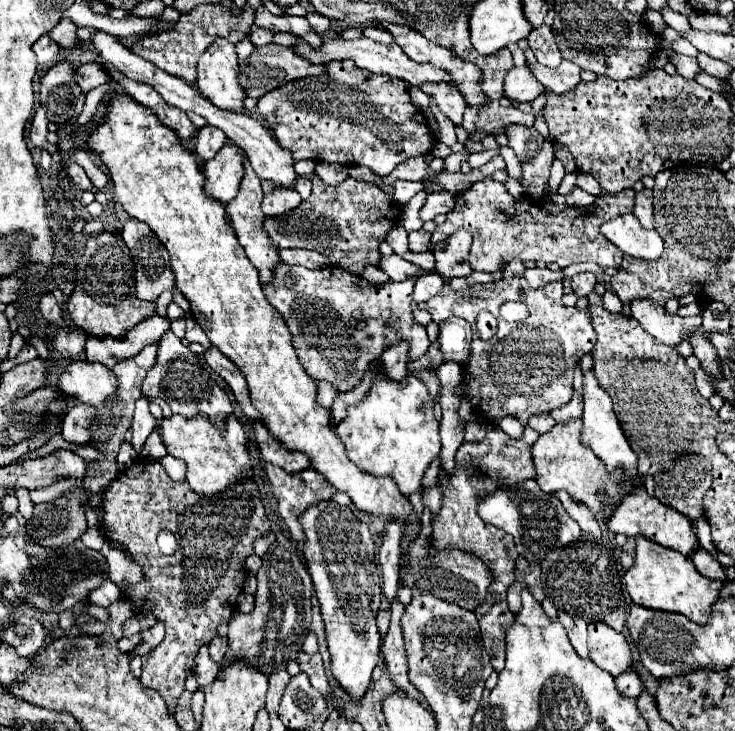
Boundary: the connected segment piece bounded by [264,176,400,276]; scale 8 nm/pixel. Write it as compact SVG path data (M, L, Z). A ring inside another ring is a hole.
M312 176L312 182L314 190L308 202L302 202L298 208L284 216L266 218L264 226L274 244L278 248L302 248L320 252L332 266L344 268L346 272L358 276L366 266L378 266L382 258L378 246L400 220L398 202L376 184L358 182L354 178L346 178L338 186L328 186L318 176Z

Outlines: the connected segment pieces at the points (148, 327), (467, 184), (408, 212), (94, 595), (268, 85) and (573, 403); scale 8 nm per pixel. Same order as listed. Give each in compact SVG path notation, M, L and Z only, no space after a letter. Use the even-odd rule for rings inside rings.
M152 316L132 328L124 338L88 338L86 360L100 362L106 368L114 368L116 362L140 354L148 344L158 344L160 336L170 328L170 320L162 316Z
M502 156L492 158L488 164L472 169L469 173L463 173L461 171L448 173L442 171L430 181L434 184L438 184L438 186L441 185L451 194L459 194L468 190L475 182L482 181L485 177L489 177L490 174L492 174L494 170L498 170L498 168L504 168Z
M420 190L402 208L402 220L400 220L400 224L406 228L406 232L412 232L412 230L420 230L422 228L424 222L420 220L420 210L422 210L422 206L426 202L426 196L428 196L428 192L426 190Z
M104 580L104 584L98 590L92 590L88 594L88 602L90 604L104 606L104 608L110 606L112 602L116 602L116 600L120 600L120 588L110 580Z
M268 44L262 48L254 48L254 52L240 62L240 84L246 92L246 96L254 96L260 98L266 92L286 84L288 80L298 80L298 78L308 78L308 76L320 76L326 72L326 66L322 64L312 64L308 60L304 60L302 56L296 56L290 48L286 46L278 46L278 44Z
M574 391L568 406L562 406L560 410L554 410L552 416L556 418L556 422L568 420L568 418L580 418L582 416L582 396Z

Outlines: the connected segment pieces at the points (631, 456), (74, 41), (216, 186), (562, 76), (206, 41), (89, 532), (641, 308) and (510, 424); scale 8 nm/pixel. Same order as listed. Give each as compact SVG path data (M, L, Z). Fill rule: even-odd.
M592 370L584 374L582 396L584 396L584 416L582 416L584 430L582 430L582 436L580 436L582 444L590 446L594 450L594 454L608 466L608 472L612 472L612 470L616 470L620 466L628 478L636 478L638 476L638 470L636 470L638 458L636 458L634 450L630 448L630 444L628 444L620 424L618 424L618 418L616 418L616 414L612 410L610 396L600 388L600 384L598 384Z
M69 18L60 20L60 24L56 24L56 28L48 34L60 48L64 50L74 50L82 44L82 40L76 36L78 26Z
M228 142L216 154L216 158L204 162L202 172L206 176L208 198L216 198L218 202L228 204L238 194L240 180L244 174L242 158L244 158L244 150L240 150L234 142Z
M562 60L560 68L548 68L542 64L528 64L528 68L546 90L552 90L556 94L564 94L576 88L580 82L580 68L576 68L576 64L570 60Z
M204 4L204 6L194 8L190 14L180 16L174 30L162 32L162 34L156 34L156 36L146 36L146 38L138 40L130 50L134 54L138 54L140 58L150 60L160 70L164 70L172 76L178 76L178 78L186 80L188 84L194 84L196 82L196 58L200 54L204 54L204 50L212 44L212 40L216 40L216 36L224 36L226 40L234 40L234 44L248 38L250 36L250 26L254 24L254 12L256 10L250 4L246 4L240 10L238 16L228 12L228 8L224 8L224 6Z
M88 527L80 539L86 547L99 551L105 541L105 535L103 531L98 527Z
M650 298L632 300L628 306L630 306L632 316L642 324L646 332L650 332L654 338L670 346L684 340L686 336L684 332L700 328L702 324L702 314L684 318L678 315L669 316L663 306Z
M506 416L504 420L500 420L500 428L502 428L508 436L512 436L512 438L518 438L518 436L524 432L524 426L522 426L516 418L512 418L512 416Z

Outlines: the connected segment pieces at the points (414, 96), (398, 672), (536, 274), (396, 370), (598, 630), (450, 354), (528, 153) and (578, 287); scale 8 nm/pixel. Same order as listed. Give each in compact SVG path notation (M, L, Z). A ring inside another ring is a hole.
M418 86L410 88L410 100L412 100L412 104L414 104L416 108L420 108L420 110L428 110L430 98L428 98L428 96L424 96L424 92L422 92Z
M398 596L392 600L392 620L390 620L390 628L386 634L386 640L382 644L382 658L386 660L386 668L394 680L394 684L404 690L410 698L416 698L422 706L426 706L424 696L420 696L420 692L408 682L408 664L406 664L406 652L404 652L404 636L402 636L402 626L400 626L400 618L404 614L406 606L398 600Z
M528 268L526 272L524 272L524 278L528 280L528 284L532 286L532 288L540 288L540 286L544 286L544 284L548 284L548 282L554 282L554 280L562 280L564 278L564 274L562 274L562 270L558 270L558 272L552 272L552 270L548 270L548 268Z
M398 344L398 346L386 348L384 354L378 358L376 368L386 372L386 376L390 380L402 380L408 374L406 356L408 356L408 346L406 344Z
M604 622L588 624L588 650L590 660L614 676L628 670L632 664L632 652L624 634Z
M451 317L440 324L438 344L444 354L444 360L454 360L464 366L470 352L470 340L472 332L464 319Z
M512 124L506 132L508 136L508 146L516 152L516 156L520 160L530 160L534 158L540 148L542 148L542 134L536 128L528 128L528 126L520 126L520 124Z
M592 272L572 276L572 288L576 296L588 296L594 290L594 286L596 286L596 276Z

